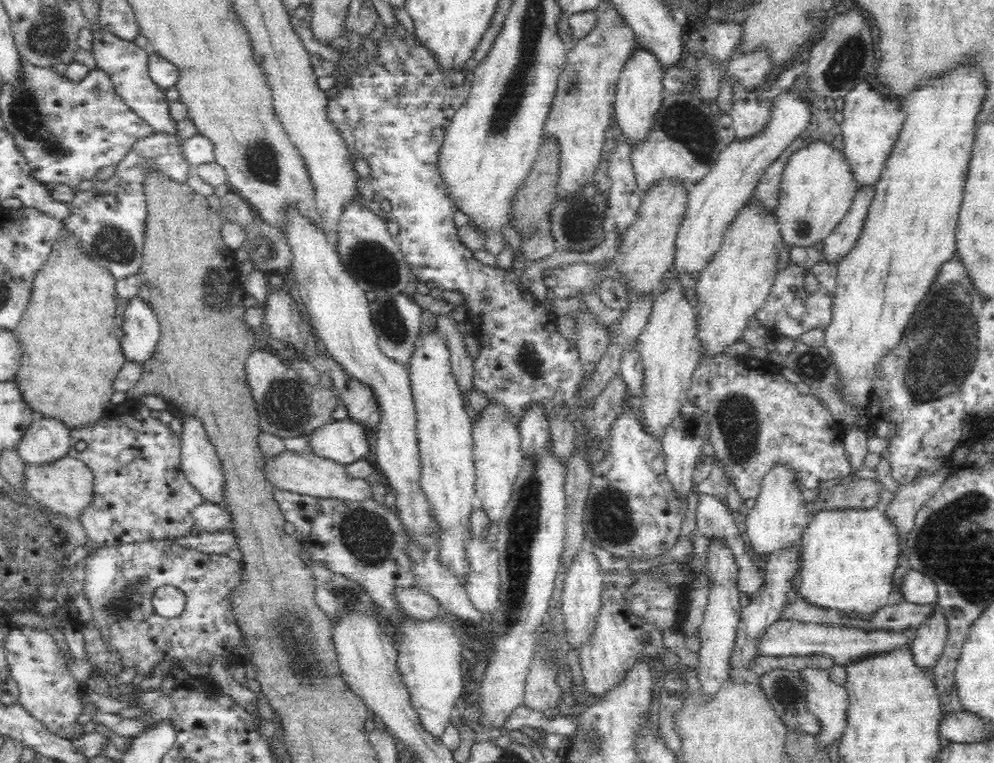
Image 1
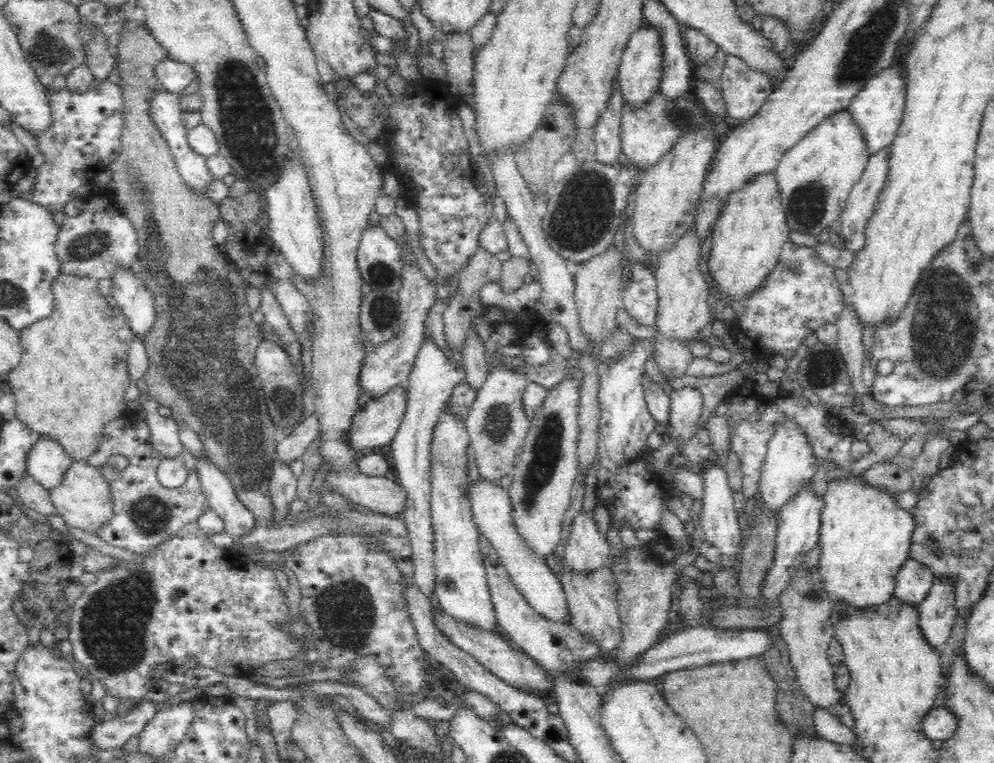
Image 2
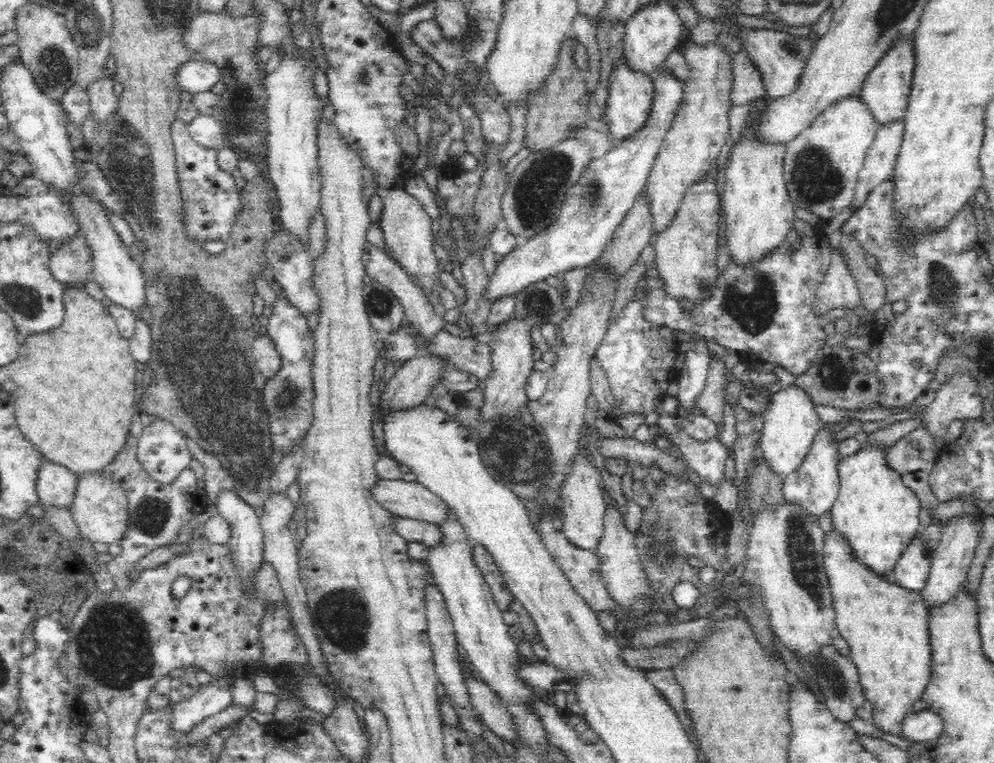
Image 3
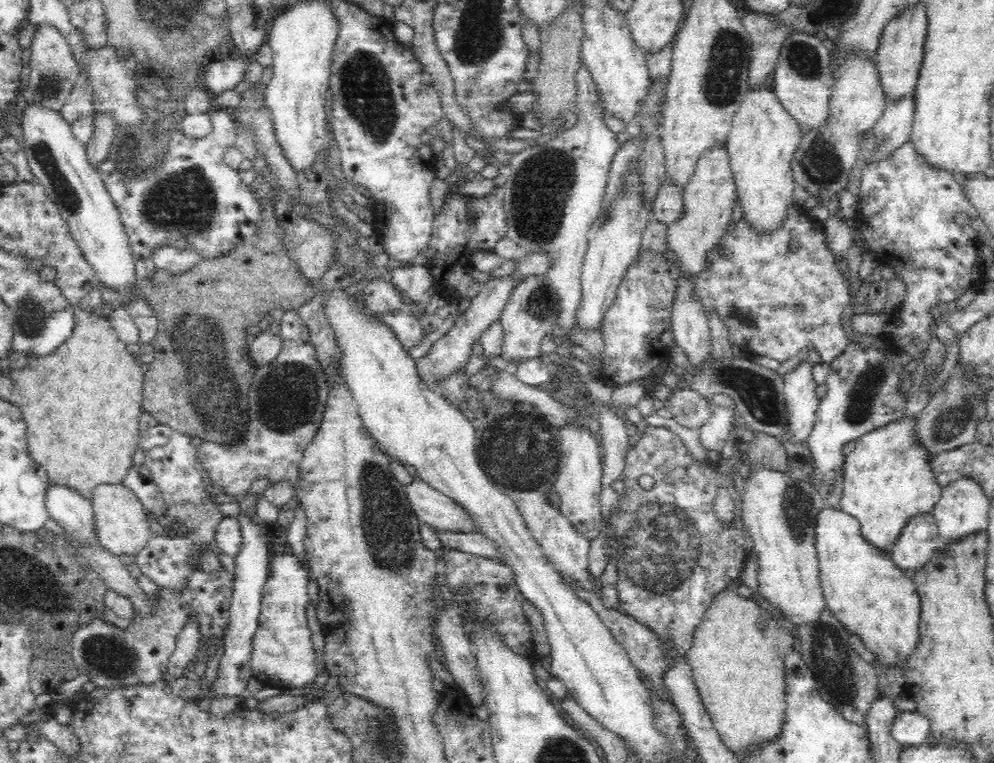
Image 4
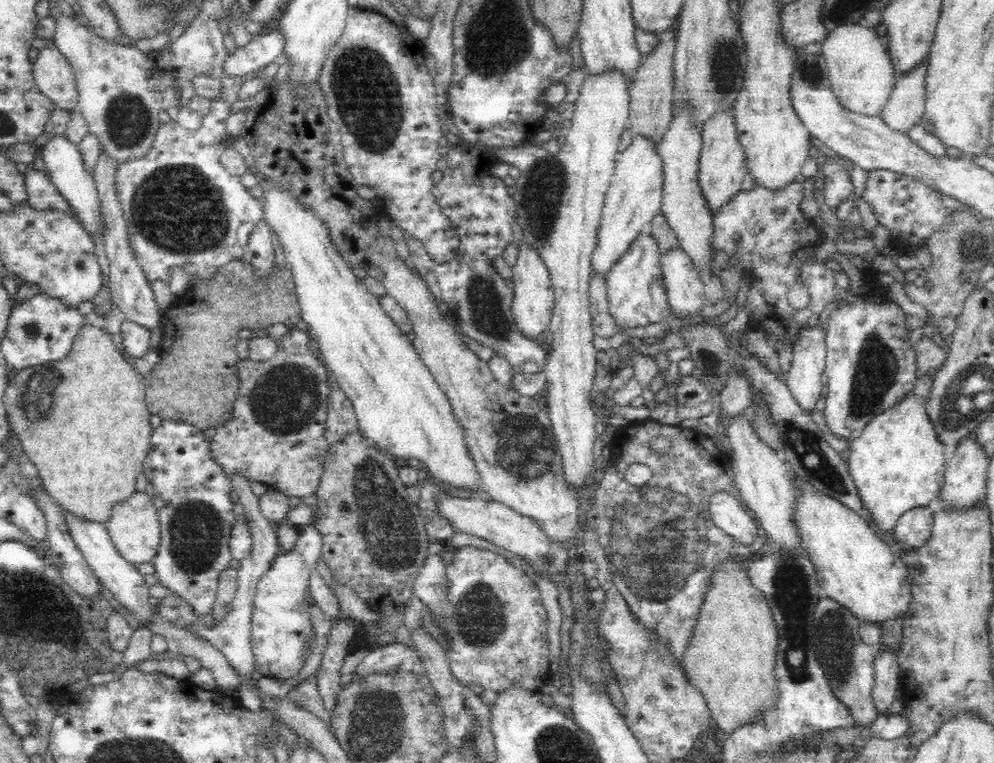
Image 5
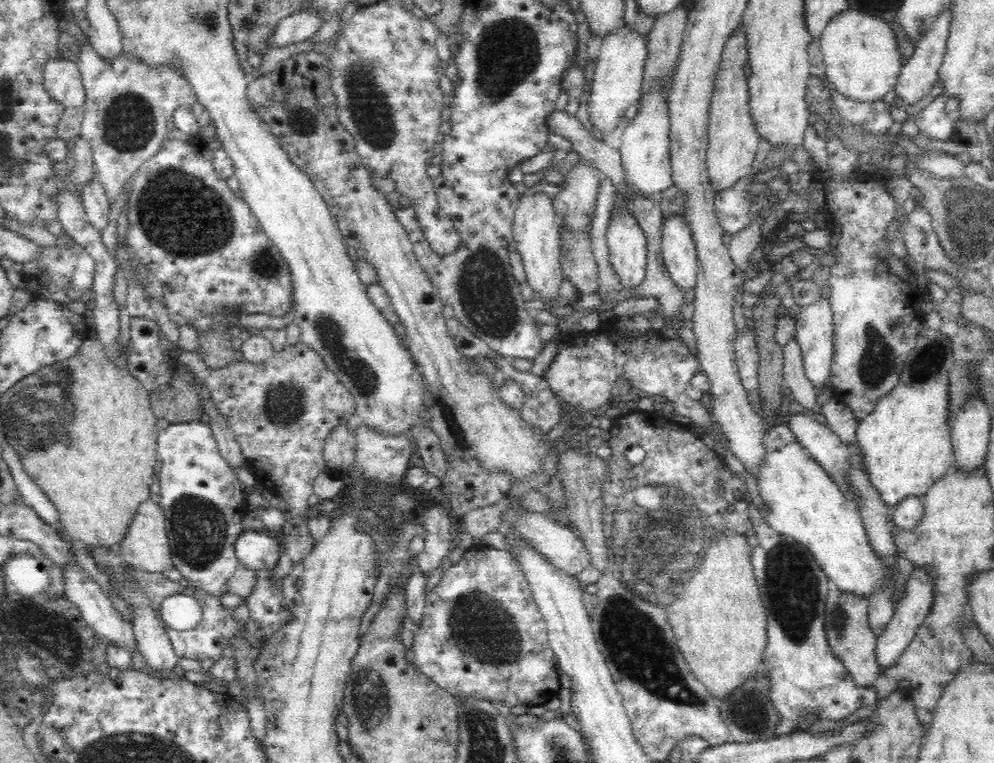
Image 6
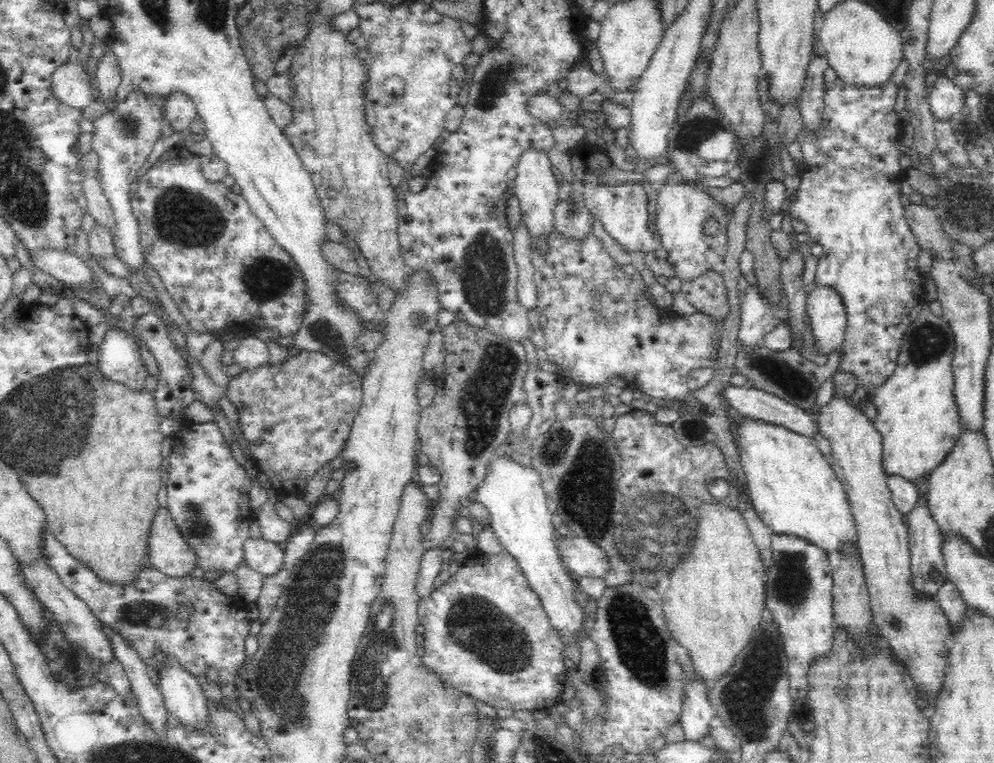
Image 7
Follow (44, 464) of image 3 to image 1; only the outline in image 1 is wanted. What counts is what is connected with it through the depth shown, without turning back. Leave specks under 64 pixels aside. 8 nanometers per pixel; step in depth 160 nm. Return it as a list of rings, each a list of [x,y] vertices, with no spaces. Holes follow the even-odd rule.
[[[34,412],[16,447],[24,461],[51,462],[68,453],[70,433],[70,427],[59,418]]]

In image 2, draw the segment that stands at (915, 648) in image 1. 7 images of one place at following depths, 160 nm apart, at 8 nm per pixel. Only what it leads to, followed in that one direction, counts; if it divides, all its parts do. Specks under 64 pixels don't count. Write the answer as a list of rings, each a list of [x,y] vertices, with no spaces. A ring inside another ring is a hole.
[[[934,581],[927,600],[916,607],[918,627],[930,649],[940,652],[954,624],[952,589],[944,581]]]

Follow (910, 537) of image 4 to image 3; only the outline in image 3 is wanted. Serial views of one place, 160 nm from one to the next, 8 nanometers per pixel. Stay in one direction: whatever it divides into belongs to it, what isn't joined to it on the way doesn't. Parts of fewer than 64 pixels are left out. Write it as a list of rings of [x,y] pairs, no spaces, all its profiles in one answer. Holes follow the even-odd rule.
[[[914,539],[896,563],[892,581],[909,591],[919,591],[928,580],[931,559]]]

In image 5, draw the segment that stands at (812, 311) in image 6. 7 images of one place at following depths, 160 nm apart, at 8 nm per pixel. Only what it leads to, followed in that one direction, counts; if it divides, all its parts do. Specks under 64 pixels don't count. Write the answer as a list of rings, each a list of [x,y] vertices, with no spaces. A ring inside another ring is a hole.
[[[821,328],[804,329],[799,334],[796,344],[791,351],[790,368],[784,373],[785,381],[792,399],[804,415],[810,417],[810,420],[816,422],[813,418],[815,410],[821,403],[821,386],[823,383],[823,370],[825,364],[825,333]]]

